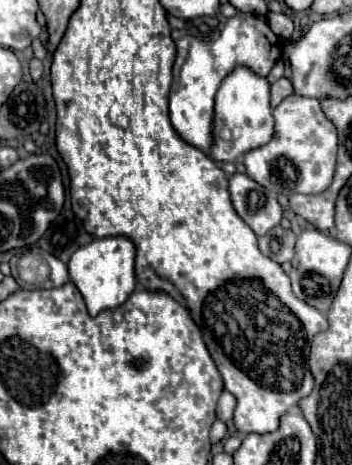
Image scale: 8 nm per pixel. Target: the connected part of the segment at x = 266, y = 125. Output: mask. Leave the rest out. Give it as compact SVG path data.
M240 66L224 78L214 102L214 130L210 158L216 162L236 162L246 152L260 148L272 140L274 118L270 110L270 86L266 78Z

